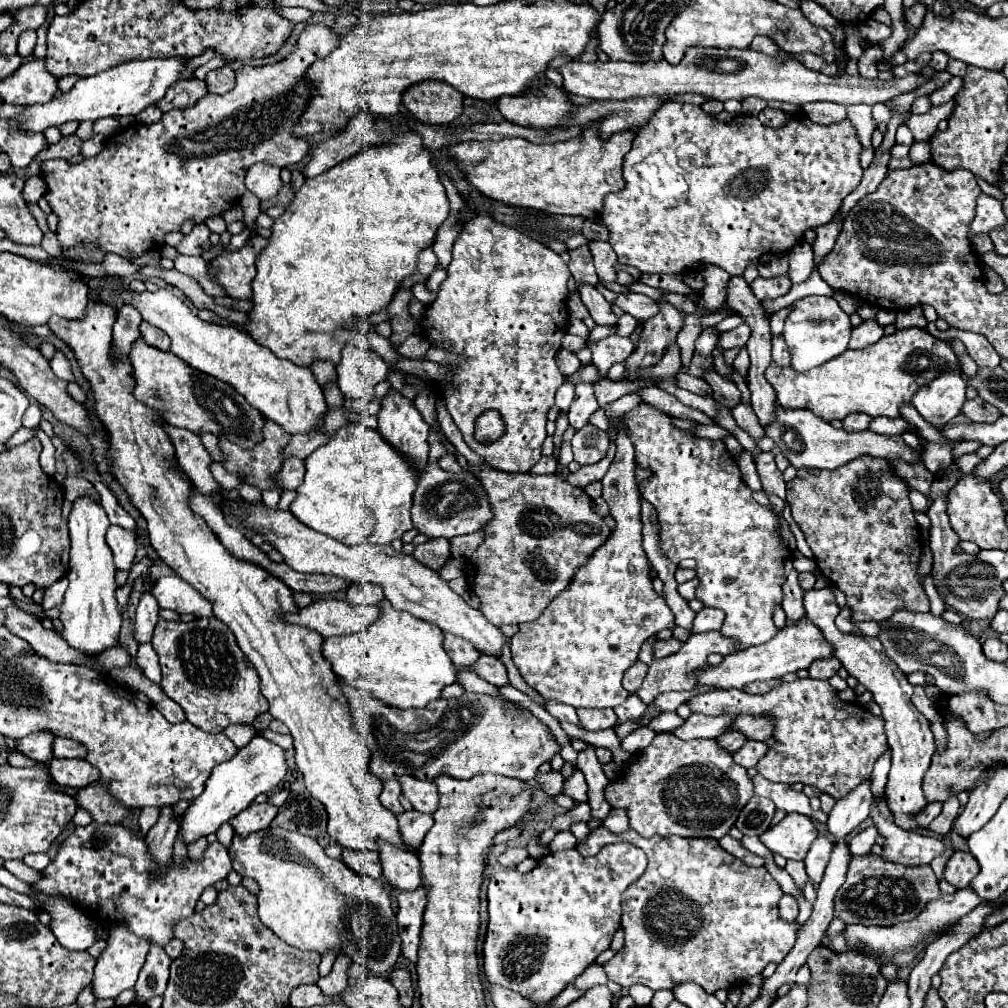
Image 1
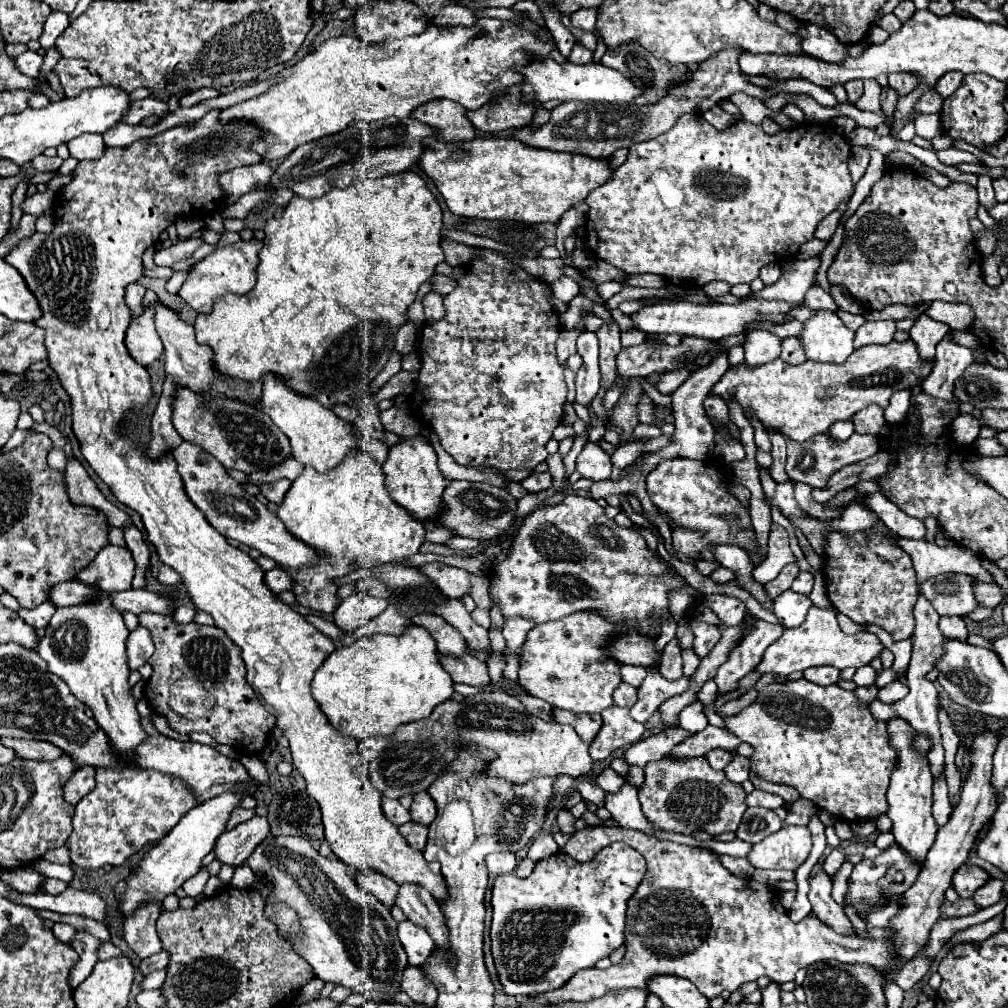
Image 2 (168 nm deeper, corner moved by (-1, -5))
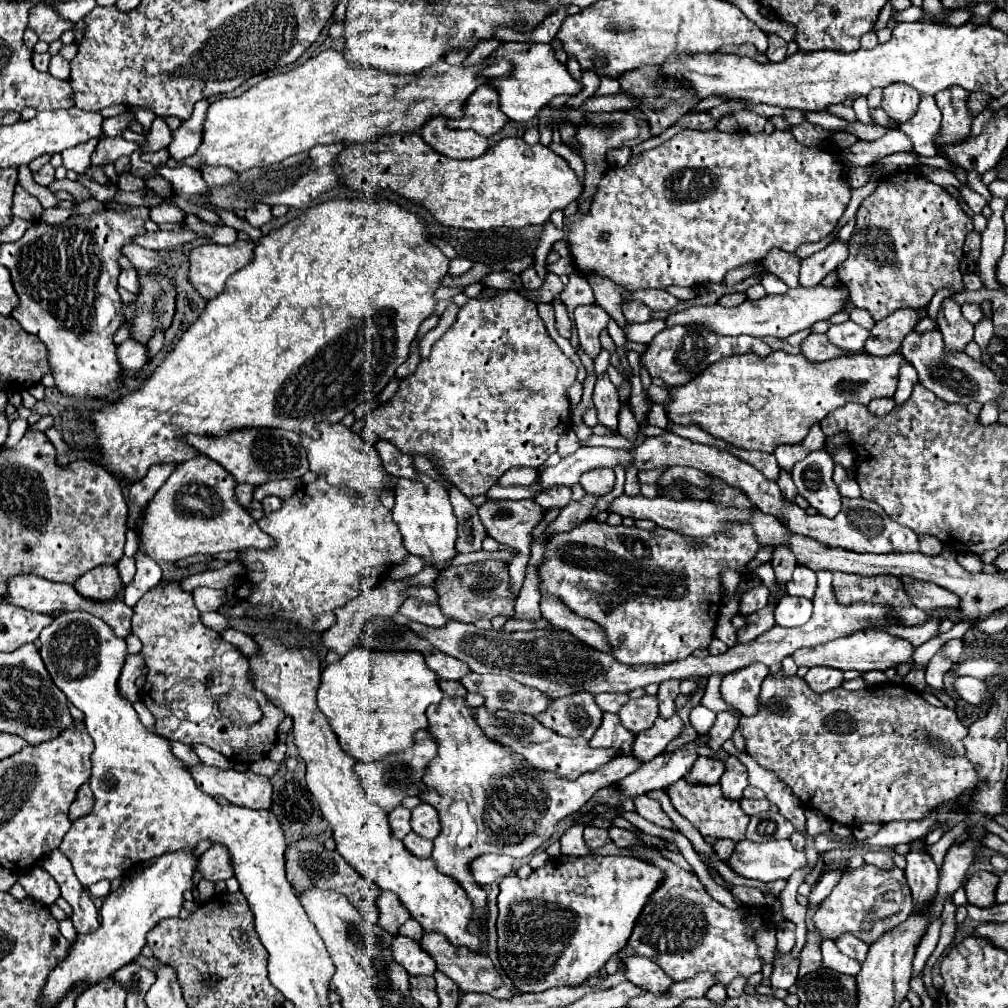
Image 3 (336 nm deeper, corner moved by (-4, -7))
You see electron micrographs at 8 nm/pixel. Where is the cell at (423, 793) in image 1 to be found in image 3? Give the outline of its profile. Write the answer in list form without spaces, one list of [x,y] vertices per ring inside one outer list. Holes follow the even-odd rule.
[[[418,804],[412,810],[412,830],[428,840],[434,840],[440,832],[440,822],[438,822],[438,812],[430,804]]]

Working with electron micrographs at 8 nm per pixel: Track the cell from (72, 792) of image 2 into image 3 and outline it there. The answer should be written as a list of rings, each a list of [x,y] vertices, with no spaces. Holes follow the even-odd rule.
[[[86,782],[86,784],[82,784],[82,786],[78,788],[78,794],[76,794],[76,798],[74,798],[72,806],[70,806],[70,820],[76,820],[76,818],[80,818],[80,816],[90,814],[92,806],[94,806],[94,796],[92,796],[90,784]]]

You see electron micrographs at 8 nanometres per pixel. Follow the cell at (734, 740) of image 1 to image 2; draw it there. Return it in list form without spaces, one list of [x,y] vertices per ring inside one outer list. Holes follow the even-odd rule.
[[[717,748],[717,750],[707,752],[707,754],[705,754],[705,758],[707,758],[707,762],[709,762],[709,766],[711,766],[713,770],[723,770],[723,768],[733,760],[733,754],[731,754],[731,752],[727,752],[727,750]]]

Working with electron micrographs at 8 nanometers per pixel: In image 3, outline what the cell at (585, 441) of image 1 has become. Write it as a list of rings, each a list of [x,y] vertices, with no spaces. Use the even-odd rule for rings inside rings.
[[[608,468],[588,470],[588,474],[582,474],[580,484],[588,494],[598,494],[598,496],[608,494],[614,486],[614,472]]]

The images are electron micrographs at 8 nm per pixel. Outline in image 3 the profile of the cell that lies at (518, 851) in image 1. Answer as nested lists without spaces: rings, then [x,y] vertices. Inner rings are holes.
[[[484,854],[472,862],[472,874],[478,884],[490,886],[492,882],[508,876],[512,872],[514,858],[512,856],[498,856],[498,854]]]

